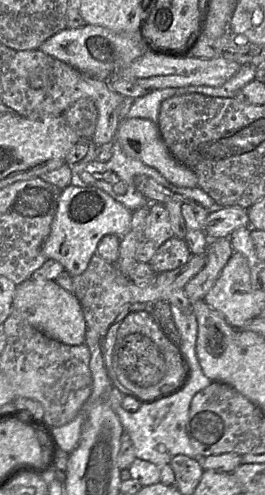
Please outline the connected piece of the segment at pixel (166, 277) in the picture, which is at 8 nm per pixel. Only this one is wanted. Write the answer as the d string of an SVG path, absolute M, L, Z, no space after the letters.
M205 253L194 255L185 265L172 271L158 273L152 283L137 285L123 275L115 264L110 264L95 254L82 274L72 276L73 294L81 304L87 329L92 329L102 339L125 305L158 299L167 300L173 291L184 289L187 282L202 270L205 263Z

